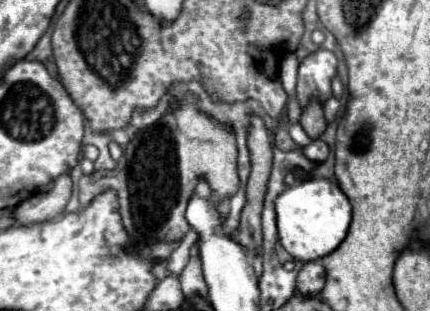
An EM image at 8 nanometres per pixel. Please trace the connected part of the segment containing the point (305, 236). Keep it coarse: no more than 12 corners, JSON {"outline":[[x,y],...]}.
{"outline":[[310,178],[276,198],[278,236],[300,262],[344,240],[350,200]]}

